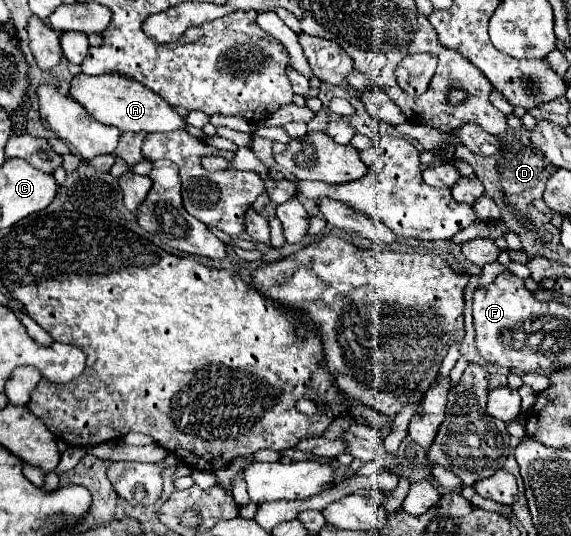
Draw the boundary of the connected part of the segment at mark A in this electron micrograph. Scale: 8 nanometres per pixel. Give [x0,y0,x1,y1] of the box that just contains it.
[70,75,184,131]

